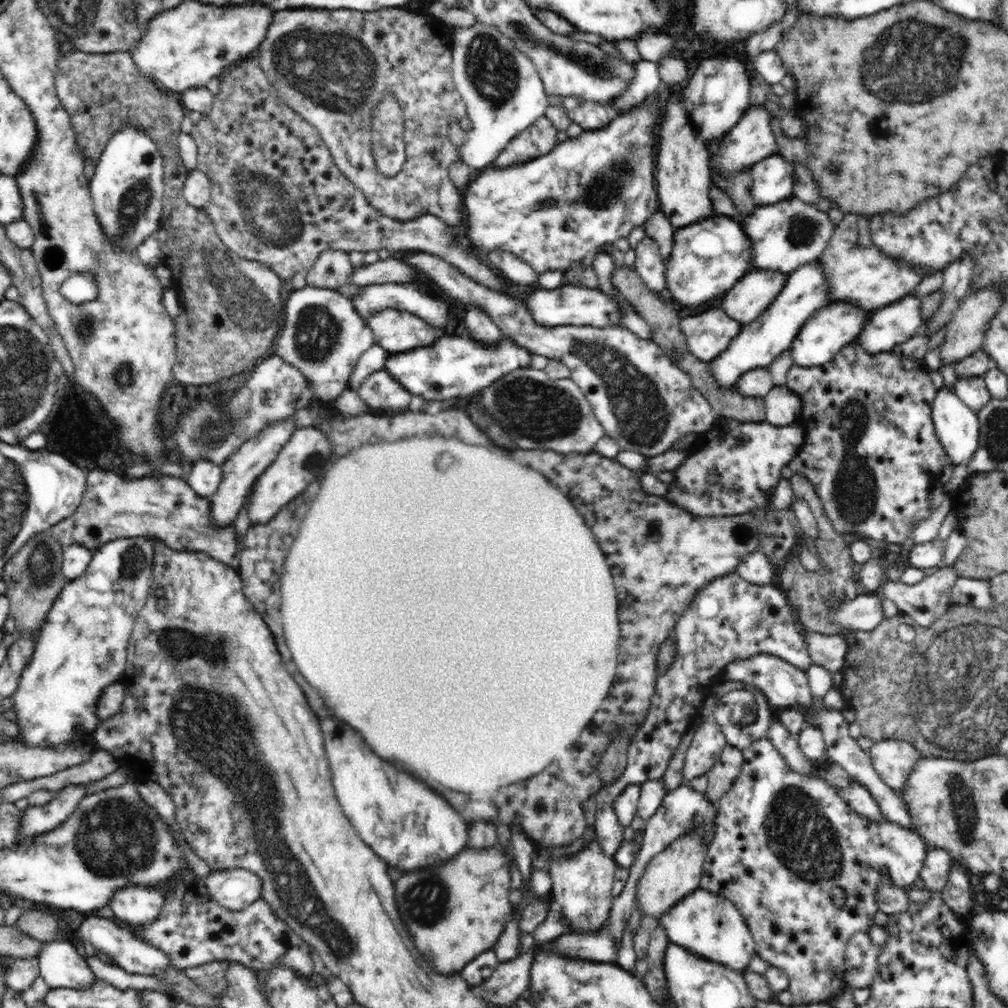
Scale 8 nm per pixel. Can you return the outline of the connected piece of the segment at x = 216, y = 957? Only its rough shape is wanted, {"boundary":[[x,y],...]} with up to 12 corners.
{"boundary":[[199,878],[133,926],[174,969],[234,961],[316,973],[310,946],[260,898],[231,911]]}

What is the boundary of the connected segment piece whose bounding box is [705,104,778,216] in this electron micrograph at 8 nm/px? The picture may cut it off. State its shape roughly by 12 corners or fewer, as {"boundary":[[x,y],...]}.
{"boundary":[[749,106],[728,134],[710,139],[712,186],[740,216],[759,206],[754,163],[778,153],[773,117]]}

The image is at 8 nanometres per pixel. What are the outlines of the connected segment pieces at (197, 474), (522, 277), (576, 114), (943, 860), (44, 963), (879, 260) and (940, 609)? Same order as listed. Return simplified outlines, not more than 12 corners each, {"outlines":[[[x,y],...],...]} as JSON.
{"outlines":[[[200,460],[182,475],[199,495],[211,498],[222,481],[221,466]],[[490,252],[504,280],[532,284],[533,268],[510,252]],[[565,96],[569,119],[585,131],[611,121],[605,105]],[[929,848],[919,876],[924,889],[945,888],[952,860]],[[72,942],[46,943],[39,977],[51,989],[84,990],[96,976]],[[846,213],[816,262],[831,302],[872,312],[925,274],[868,241],[870,217]],[[952,564],[913,585],[887,579],[879,592],[932,629],[952,606]]]}

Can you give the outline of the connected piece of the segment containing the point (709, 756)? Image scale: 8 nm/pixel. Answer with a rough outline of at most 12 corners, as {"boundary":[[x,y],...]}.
{"boundary":[[712,718],[700,719],[684,756],[684,782],[706,774],[727,745]]}

